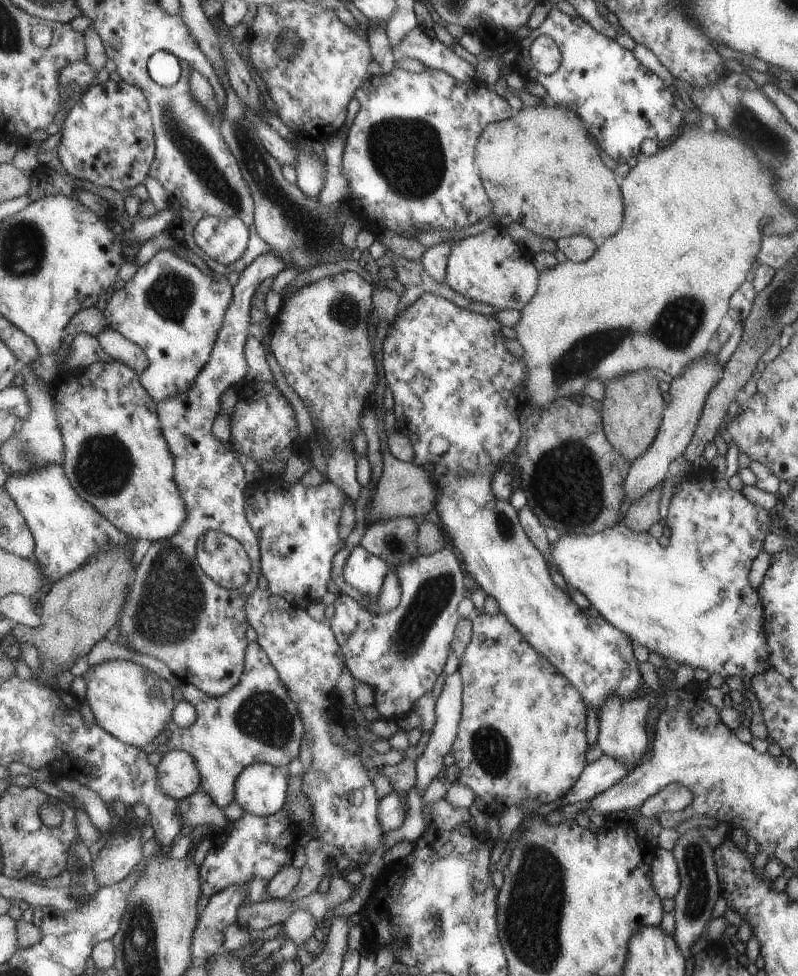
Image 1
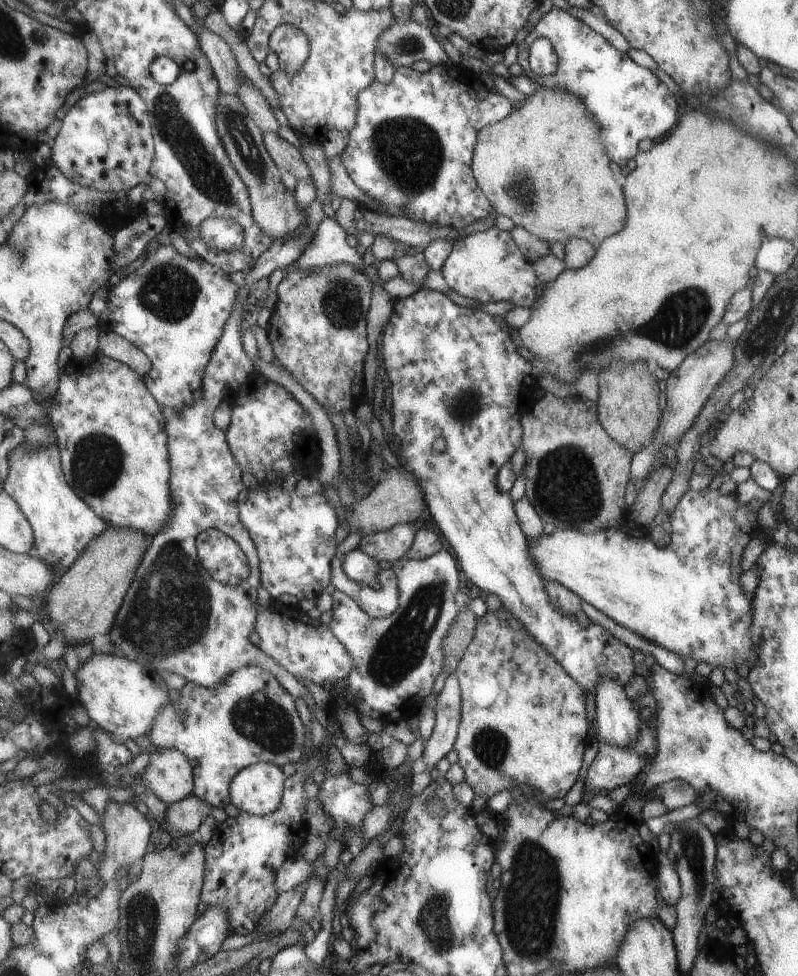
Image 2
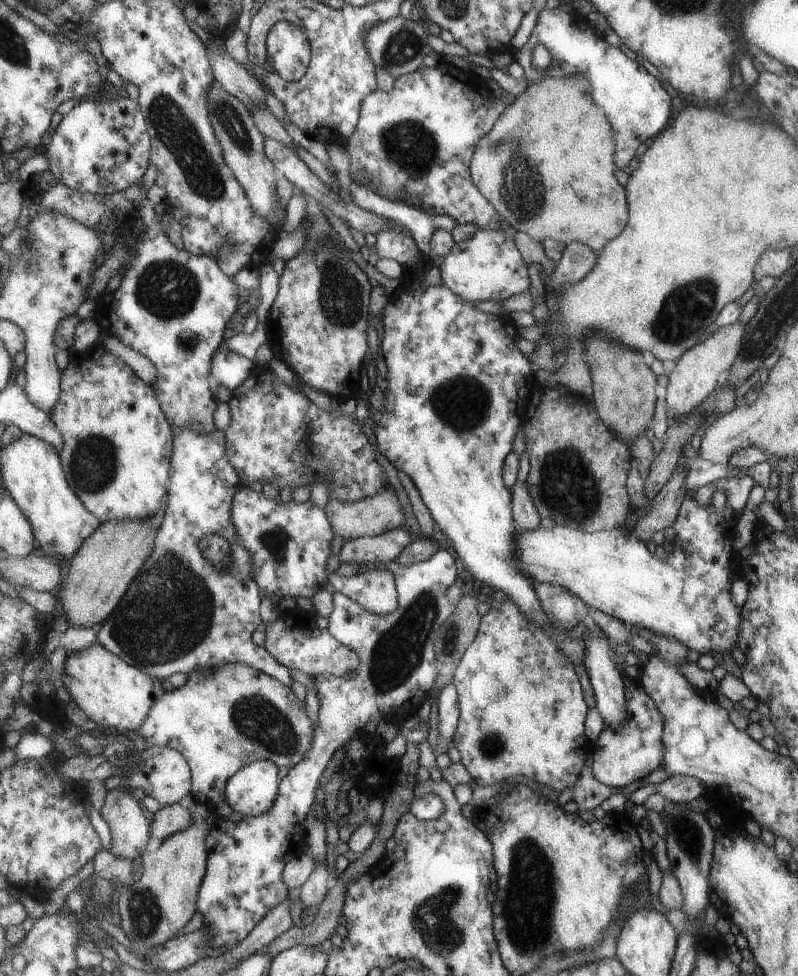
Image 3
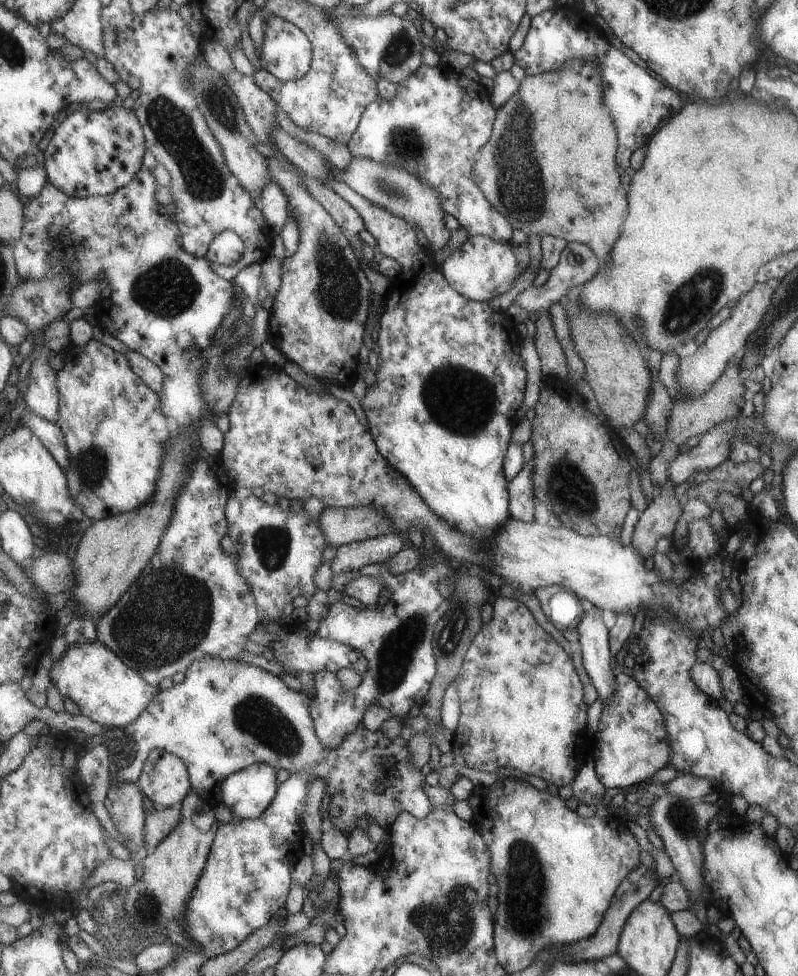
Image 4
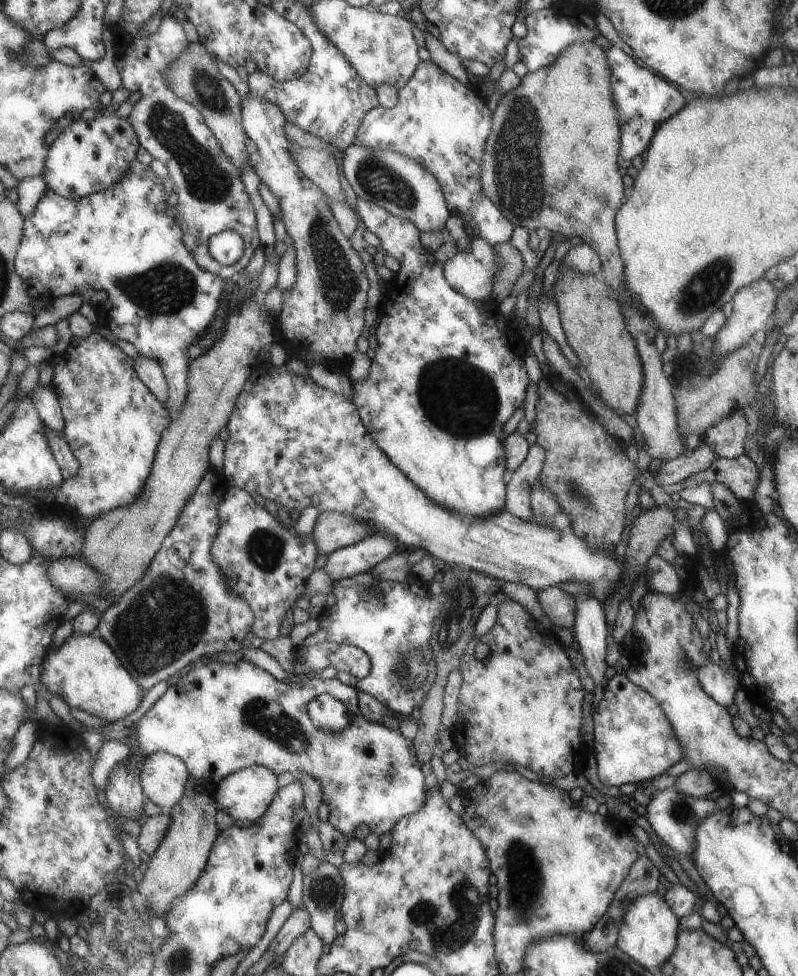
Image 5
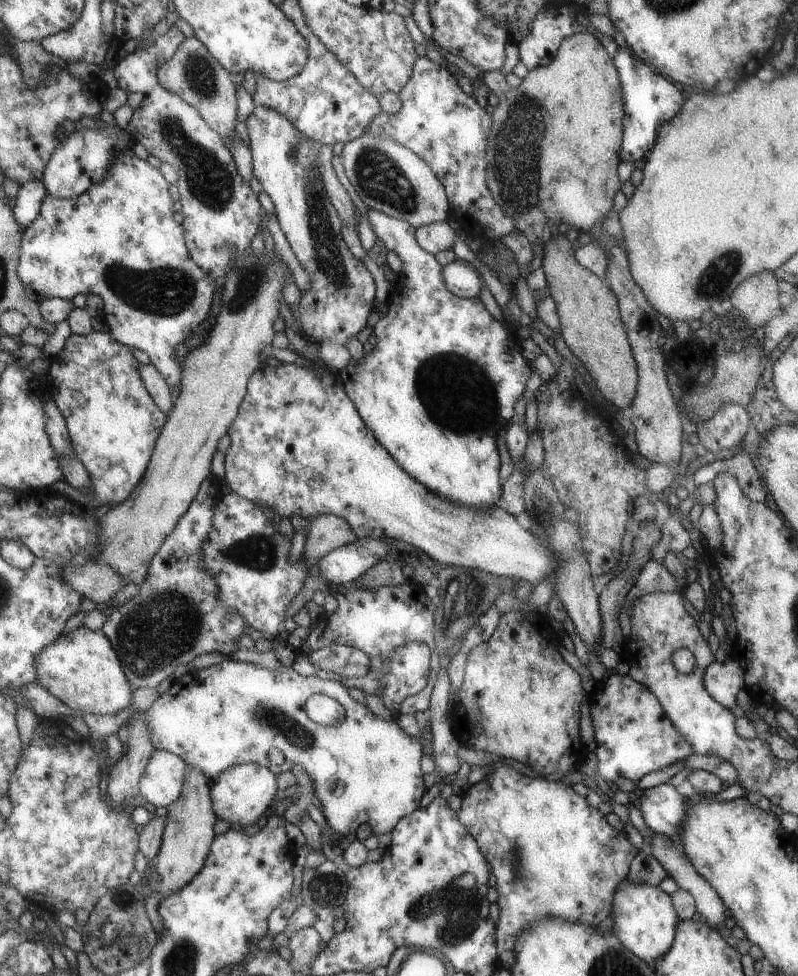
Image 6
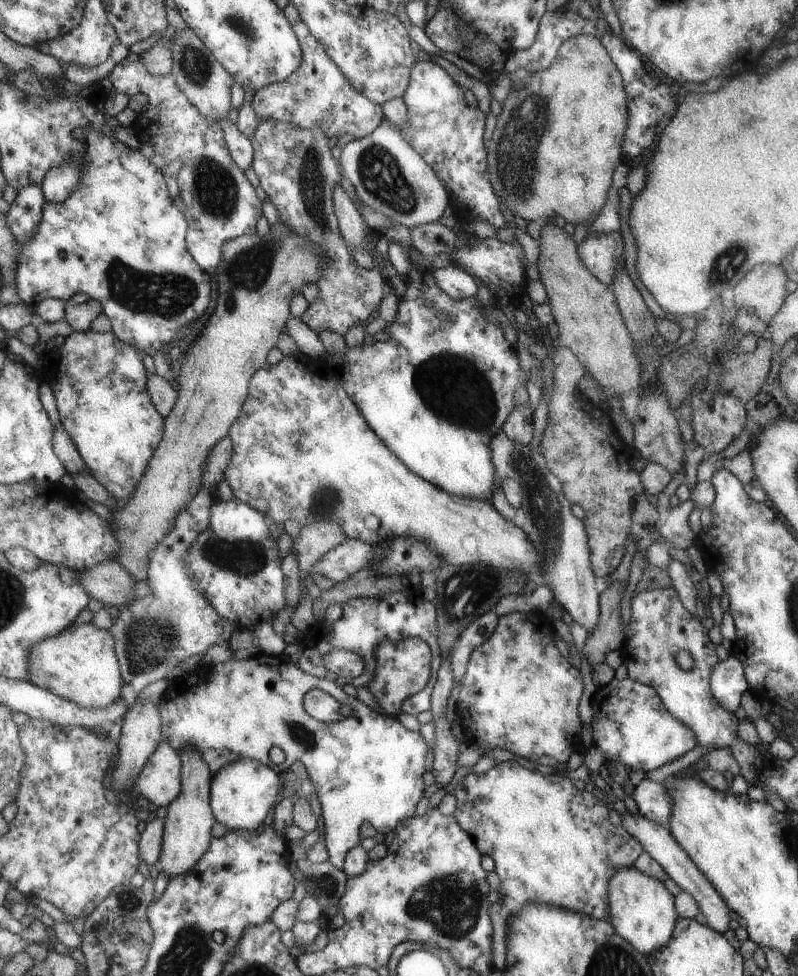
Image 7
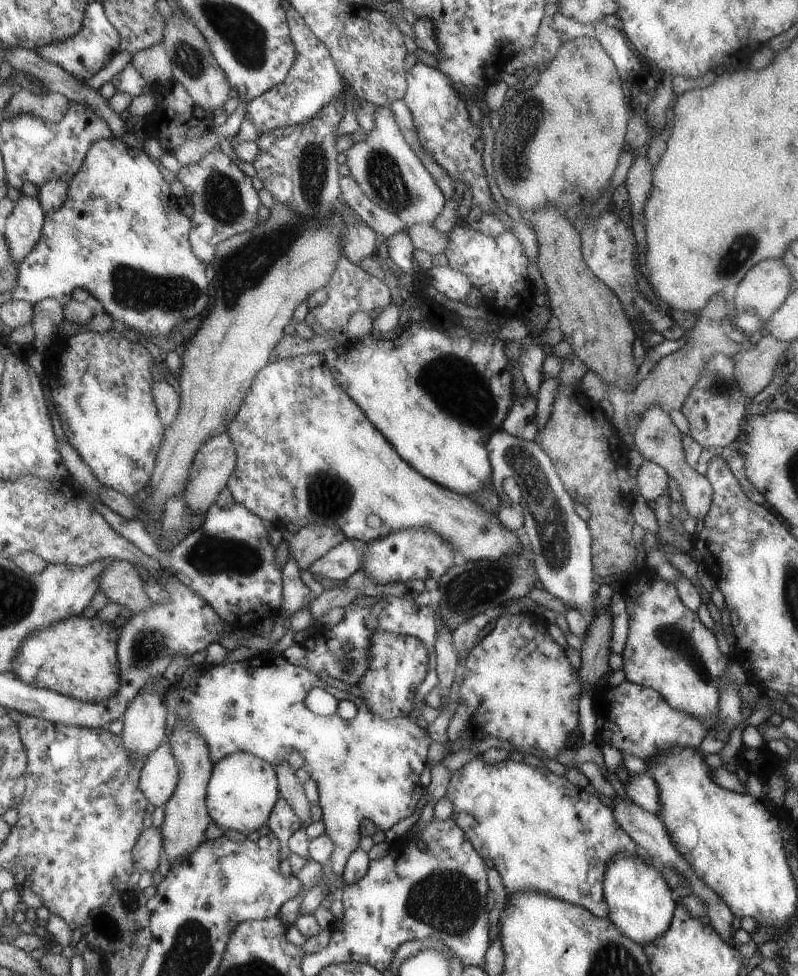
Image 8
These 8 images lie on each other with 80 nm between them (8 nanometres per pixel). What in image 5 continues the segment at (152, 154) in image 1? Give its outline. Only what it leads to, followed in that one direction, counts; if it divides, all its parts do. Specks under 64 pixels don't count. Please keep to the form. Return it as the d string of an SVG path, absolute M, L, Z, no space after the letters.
M98 113L95 118L89 121L75 117L74 122L65 130L61 130L61 134L51 144L50 155L43 174L48 188L68 199L80 199L107 190L113 184L118 183L123 175L126 175L126 170L137 158L139 145L137 131L133 128L129 117L117 118L114 114L107 116L102 113Z

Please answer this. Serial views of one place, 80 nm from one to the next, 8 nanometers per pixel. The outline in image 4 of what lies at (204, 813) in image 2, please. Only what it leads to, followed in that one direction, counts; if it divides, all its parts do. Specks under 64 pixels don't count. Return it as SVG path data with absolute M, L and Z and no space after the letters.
M181 805L157 808L148 816L144 828L144 837L151 854L167 838L167 835L175 830L175 827L181 822L182 816Z

